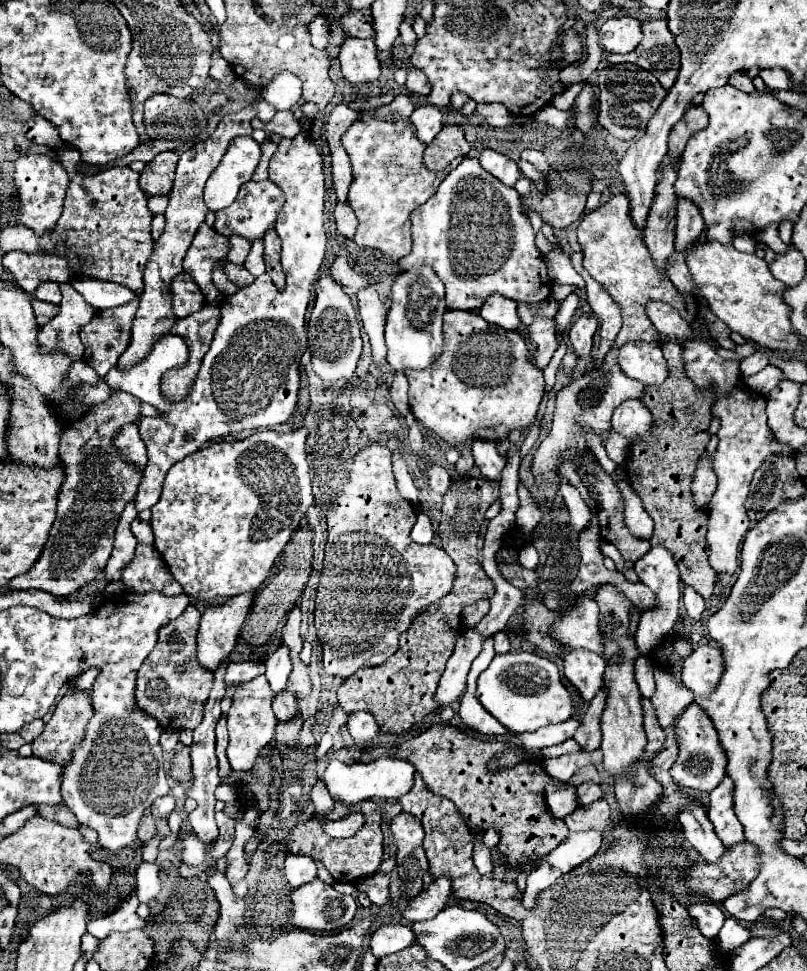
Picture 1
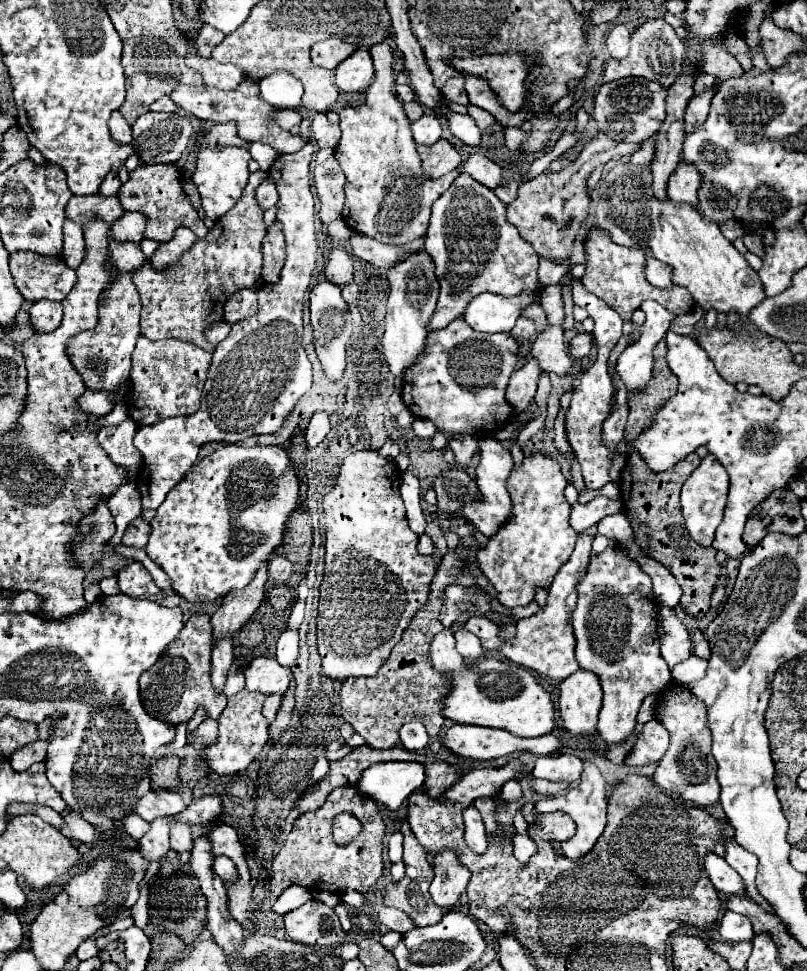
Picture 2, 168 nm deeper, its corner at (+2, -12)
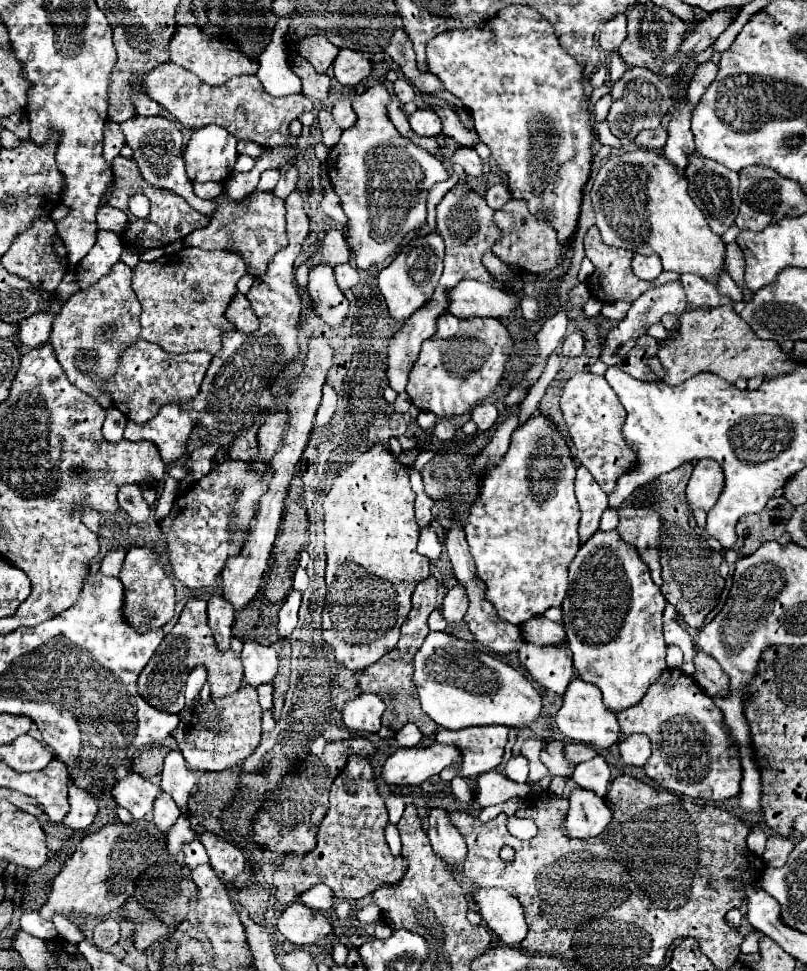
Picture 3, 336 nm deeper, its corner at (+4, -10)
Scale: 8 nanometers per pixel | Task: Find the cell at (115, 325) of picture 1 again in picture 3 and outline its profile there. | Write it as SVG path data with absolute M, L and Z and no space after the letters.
M117 262L111 274L101 278L95 286L75 292L53 322L49 342L67 378L81 392L95 396L103 408L113 408L111 394L103 390L103 382L119 368L119 354L123 354L125 346L139 338L139 314L141 304L131 288L131 268Z

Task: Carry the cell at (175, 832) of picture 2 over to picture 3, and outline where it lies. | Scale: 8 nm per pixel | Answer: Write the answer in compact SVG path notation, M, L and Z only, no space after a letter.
M163 792L157 800L155 800L155 808L153 808L153 822L155 822L155 826L161 830L161 832L169 832L171 828L173 828L173 824L177 822L177 818L179 818L179 808L177 808L177 804L173 802L173 798L167 794L167 792Z

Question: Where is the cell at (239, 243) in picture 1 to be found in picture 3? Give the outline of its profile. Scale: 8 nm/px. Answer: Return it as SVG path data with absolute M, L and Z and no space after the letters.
M183 248L175 254L161 256L153 262L139 262L133 270L133 292L137 294L141 302L141 338L147 342L159 344L165 352L171 354L183 354L193 350L205 350L209 354L219 354L223 348L223 334L235 330L231 322L225 318L225 310L237 292L237 282L241 276L247 274L247 264L241 254L235 254L231 250L201 250L201 248Z

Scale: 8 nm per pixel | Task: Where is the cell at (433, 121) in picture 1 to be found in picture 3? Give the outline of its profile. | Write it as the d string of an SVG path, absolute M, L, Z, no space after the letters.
M419 108L409 116L411 130L419 136L439 136L441 134L441 120L429 108Z

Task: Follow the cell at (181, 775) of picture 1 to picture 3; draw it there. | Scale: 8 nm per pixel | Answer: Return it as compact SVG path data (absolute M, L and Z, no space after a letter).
M141 754L133 762L133 772L139 776L145 776L145 778L153 778L153 776L161 774L161 770L163 770L163 758L155 756L155 754Z

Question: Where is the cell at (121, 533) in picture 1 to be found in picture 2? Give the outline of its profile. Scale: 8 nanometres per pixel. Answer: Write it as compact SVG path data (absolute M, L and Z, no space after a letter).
M127 482L123 484L113 498L109 498L107 506L113 514L113 520L115 520L115 526L117 526L117 532L115 536L111 538L109 542L109 548L113 550L119 542L121 542L121 536L125 532L125 528L129 526L131 520L135 520L139 514L141 514L141 500L139 500L139 490L137 490L137 484L135 482Z

